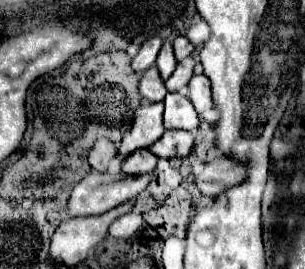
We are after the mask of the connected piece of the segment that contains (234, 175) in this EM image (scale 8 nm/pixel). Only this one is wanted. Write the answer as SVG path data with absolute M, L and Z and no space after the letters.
M226 155L226 157L218 157L206 163L206 167L196 175L196 187L204 195L218 197L230 187L246 181L246 175L248 175L248 167L236 161L234 157Z

